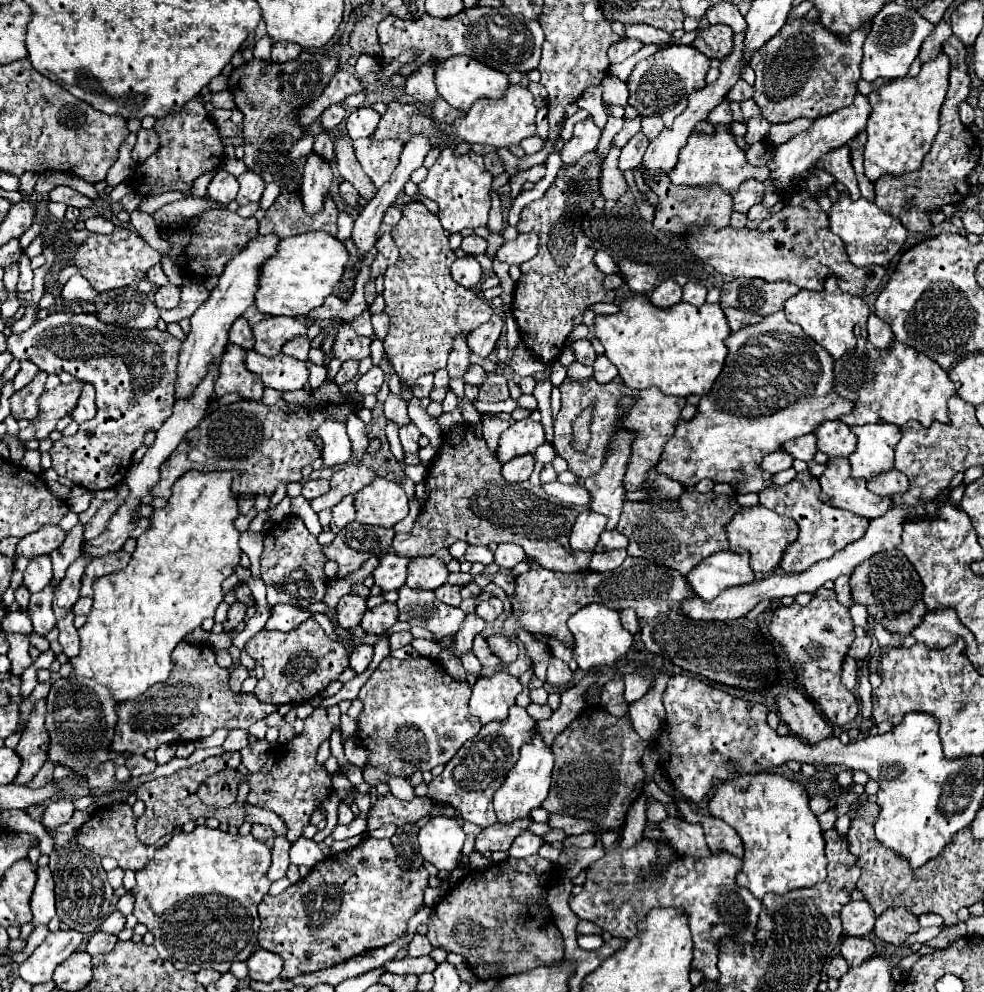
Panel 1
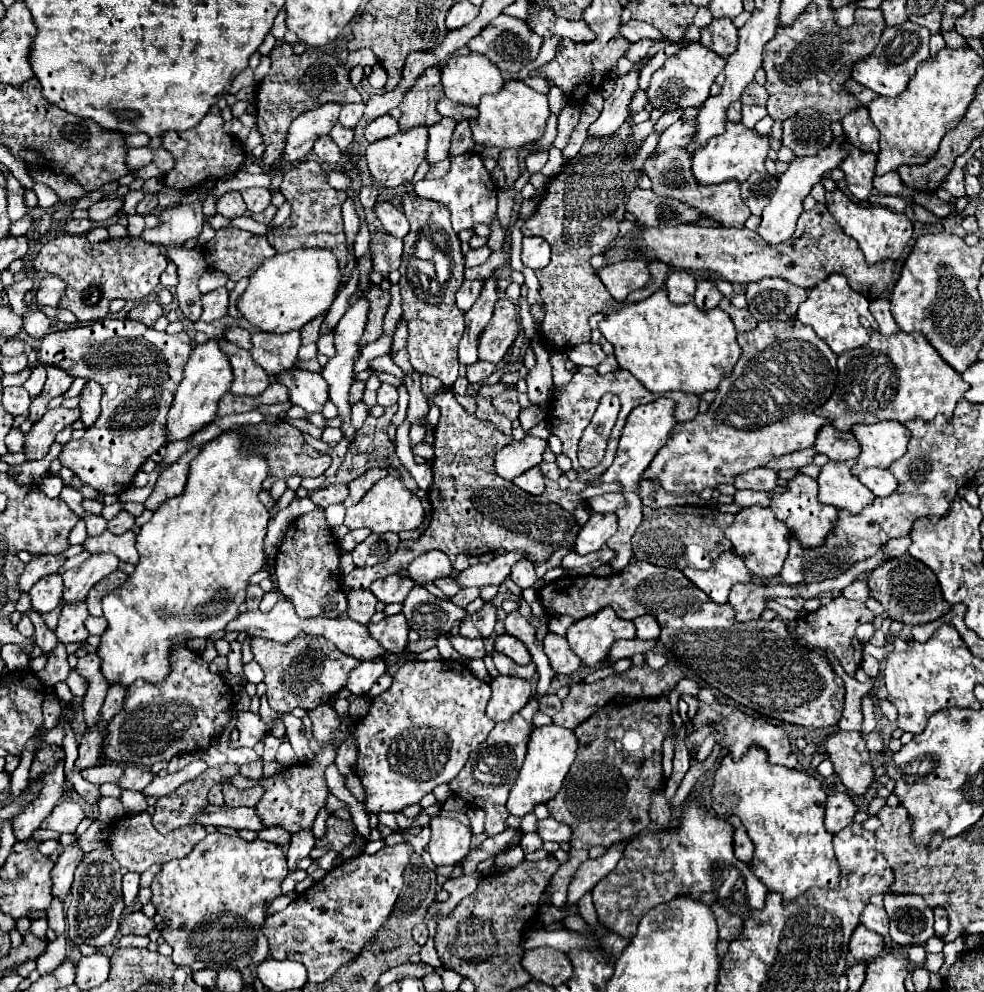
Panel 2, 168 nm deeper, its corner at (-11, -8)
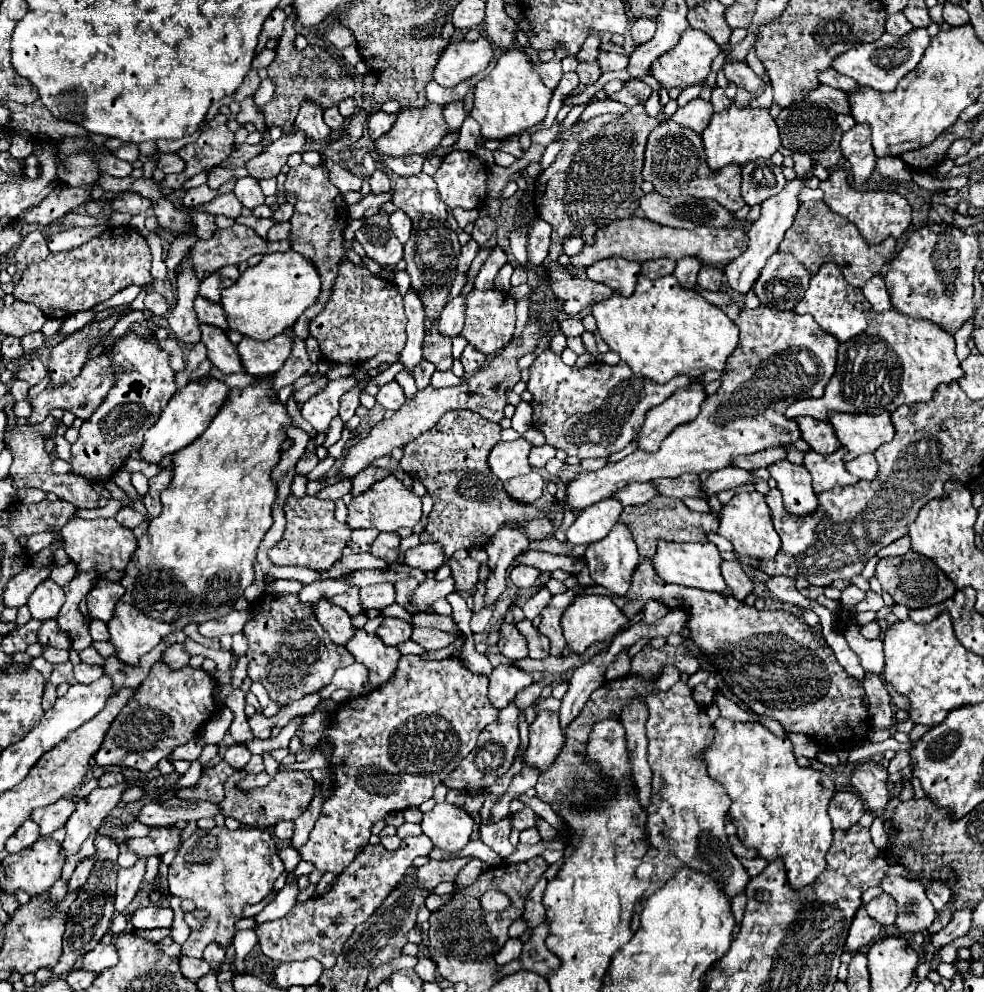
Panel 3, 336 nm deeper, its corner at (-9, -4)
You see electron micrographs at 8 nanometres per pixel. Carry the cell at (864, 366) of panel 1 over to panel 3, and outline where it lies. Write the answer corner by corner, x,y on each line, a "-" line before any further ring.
872,310
866,312
868,328
850,338
848,342
838,346
838,366
836,374
828,382
824,396
816,400
798,400
786,408
788,418
796,416
812,416
816,420
828,420
830,412
850,412
850,414
880,414
884,410
894,412
902,404
916,404
916,402
930,402
934,390
940,384
958,382
964,376
960,368
960,360
954,352
954,336
940,330
932,322
922,322
920,318
902,318
902,314
894,314
888,310
886,314
874,314

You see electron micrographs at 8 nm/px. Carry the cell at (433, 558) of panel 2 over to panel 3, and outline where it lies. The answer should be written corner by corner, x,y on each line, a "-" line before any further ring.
418,544
416,548
410,548
404,554
404,558
408,566
418,568
422,572
430,572
430,570
434,572
446,562
444,550
438,544

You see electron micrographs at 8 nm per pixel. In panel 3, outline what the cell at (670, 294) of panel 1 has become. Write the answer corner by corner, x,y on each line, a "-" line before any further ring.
682,258
682,260
678,260
676,270
674,270
674,276
676,276
678,284
684,286
684,288
694,290
694,284
696,284
696,276
698,276
700,266
702,264
700,262
694,262
694,258

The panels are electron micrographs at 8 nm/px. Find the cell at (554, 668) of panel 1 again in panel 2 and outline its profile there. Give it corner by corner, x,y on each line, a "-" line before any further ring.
548,632
542,644
544,644
546,656
550,658
552,670
556,674
568,676
568,674
572,674
582,664
580,658
570,650
570,646
566,642
566,636
558,636
554,632

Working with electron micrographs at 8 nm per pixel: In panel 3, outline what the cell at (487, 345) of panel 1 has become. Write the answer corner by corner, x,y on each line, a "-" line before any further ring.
472,290
466,298
466,324
462,336
482,354
496,354
502,350
514,336
516,324
516,300
500,290

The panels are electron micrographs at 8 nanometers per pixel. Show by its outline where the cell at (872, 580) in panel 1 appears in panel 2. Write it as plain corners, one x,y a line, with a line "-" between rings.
910,554
886,560
882,566
878,566
870,574
868,586
870,586
870,594
884,606
888,616
892,620
902,620
908,626
932,622
950,610
950,604
944,602
936,574
926,564
912,558

